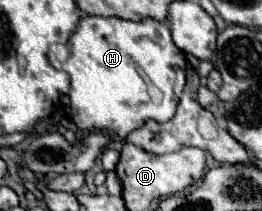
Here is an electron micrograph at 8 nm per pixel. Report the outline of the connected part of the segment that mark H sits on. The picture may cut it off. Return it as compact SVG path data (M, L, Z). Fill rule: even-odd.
M83 16L77 22L75 32L67 40L67 48L73 52L71 60L63 64L63 70L71 78L69 90L69 116L77 128L83 132L99 128L109 130L117 136L127 136L127 132L143 126L145 120L167 122L179 104L179 96L185 84L185 54L175 48L171 32L167 26L155 18L143 18L139 22L123 18L101 18L101 16Z

